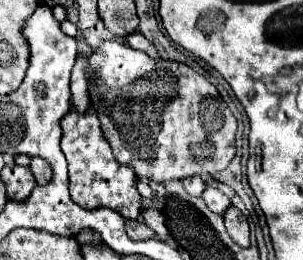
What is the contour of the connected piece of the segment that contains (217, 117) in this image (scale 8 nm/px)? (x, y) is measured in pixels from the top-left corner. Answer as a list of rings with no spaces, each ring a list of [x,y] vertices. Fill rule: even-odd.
[[[117,40],[105,42],[89,56],[87,66],[91,104],[97,106],[97,116],[107,142],[113,148],[115,158],[121,164],[135,168],[139,178],[149,180],[173,180],[197,174],[215,174],[227,168],[235,156],[235,132],[237,120],[231,114],[217,88],[177,60],[155,60],[139,50],[133,50]]]

